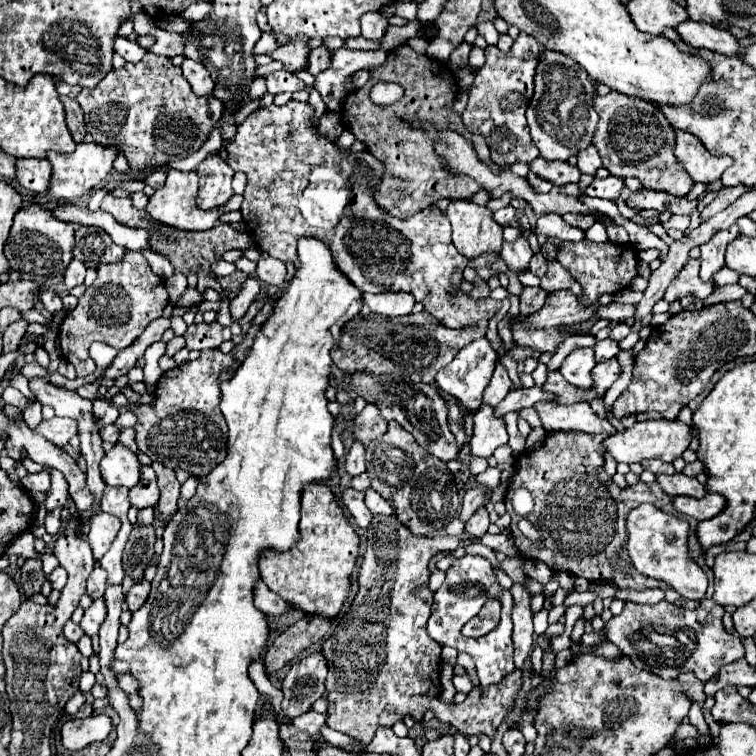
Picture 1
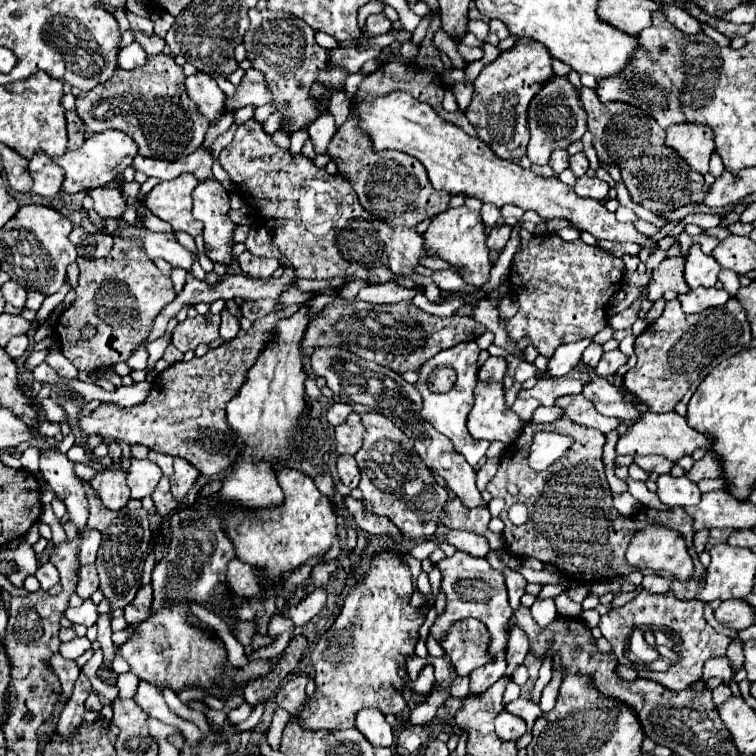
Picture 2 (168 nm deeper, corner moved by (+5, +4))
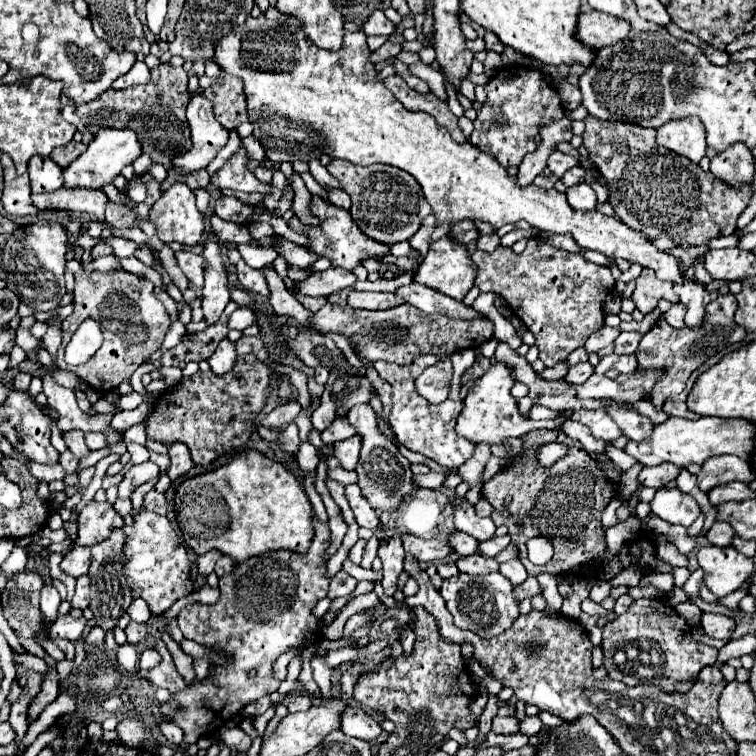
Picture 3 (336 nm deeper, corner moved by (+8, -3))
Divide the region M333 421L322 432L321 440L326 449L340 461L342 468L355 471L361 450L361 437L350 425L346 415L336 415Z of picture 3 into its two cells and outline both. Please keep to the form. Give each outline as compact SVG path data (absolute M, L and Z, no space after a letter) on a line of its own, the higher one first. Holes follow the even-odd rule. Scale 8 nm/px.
M336 415L336 418L334 418L333 421L334 422L322 432L321 440L323 440L326 449L329 449L340 440L345 440L345 438L356 435L356 429L350 425L346 415Z
M357 433L356 435L345 438L345 440L336 442L329 448L329 452L332 453L338 461L340 461L342 468L350 471L355 471L360 450L361 437Z

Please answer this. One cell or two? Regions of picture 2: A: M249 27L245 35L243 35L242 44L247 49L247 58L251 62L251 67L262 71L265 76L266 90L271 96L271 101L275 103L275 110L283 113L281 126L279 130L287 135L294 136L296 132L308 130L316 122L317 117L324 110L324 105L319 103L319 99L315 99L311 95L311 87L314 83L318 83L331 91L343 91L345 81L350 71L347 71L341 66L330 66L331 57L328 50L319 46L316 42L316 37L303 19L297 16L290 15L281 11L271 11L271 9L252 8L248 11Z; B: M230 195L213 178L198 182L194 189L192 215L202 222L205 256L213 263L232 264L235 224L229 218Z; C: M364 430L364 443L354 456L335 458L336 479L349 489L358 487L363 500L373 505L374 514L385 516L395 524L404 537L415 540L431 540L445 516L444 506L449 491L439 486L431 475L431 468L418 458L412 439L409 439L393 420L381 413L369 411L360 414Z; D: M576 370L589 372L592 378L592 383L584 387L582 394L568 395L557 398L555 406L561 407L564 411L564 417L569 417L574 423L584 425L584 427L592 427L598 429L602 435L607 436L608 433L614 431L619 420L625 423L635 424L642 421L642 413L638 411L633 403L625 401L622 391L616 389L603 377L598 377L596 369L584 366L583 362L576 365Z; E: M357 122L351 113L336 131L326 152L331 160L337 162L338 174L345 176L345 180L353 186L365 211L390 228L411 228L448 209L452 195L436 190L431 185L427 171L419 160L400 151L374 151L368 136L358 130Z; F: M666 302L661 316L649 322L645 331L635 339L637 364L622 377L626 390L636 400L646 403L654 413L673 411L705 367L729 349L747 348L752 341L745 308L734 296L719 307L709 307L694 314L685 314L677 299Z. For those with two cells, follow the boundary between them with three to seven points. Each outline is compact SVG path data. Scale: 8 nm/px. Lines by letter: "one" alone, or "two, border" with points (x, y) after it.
A: one
B: one
C: two, border (354, 456), (359, 469), (358, 486)
D: two, border (582, 395), (602, 414), (620, 419)
E: one
F: one

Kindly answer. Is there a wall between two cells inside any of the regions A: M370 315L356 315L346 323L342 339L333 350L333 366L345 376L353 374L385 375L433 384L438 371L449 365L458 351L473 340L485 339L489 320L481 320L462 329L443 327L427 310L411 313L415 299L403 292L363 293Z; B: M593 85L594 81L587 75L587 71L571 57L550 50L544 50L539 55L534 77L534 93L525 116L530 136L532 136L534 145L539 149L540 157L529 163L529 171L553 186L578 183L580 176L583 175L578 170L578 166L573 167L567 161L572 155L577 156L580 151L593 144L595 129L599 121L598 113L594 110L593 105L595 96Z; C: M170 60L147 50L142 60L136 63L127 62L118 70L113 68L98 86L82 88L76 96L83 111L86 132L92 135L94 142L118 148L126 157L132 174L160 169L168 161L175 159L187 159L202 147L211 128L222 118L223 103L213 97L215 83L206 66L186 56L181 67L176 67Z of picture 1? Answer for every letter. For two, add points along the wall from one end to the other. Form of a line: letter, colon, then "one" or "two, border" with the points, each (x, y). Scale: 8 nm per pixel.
A: two, border (410, 311), (408, 314), (396, 316), (383, 316), (371, 313)
B: two, border (540, 156), (551, 161), (563, 160), (566, 162)
C: two, border (181, 67), (180, 70), (185, 80), (198, 95), (212, 95)

